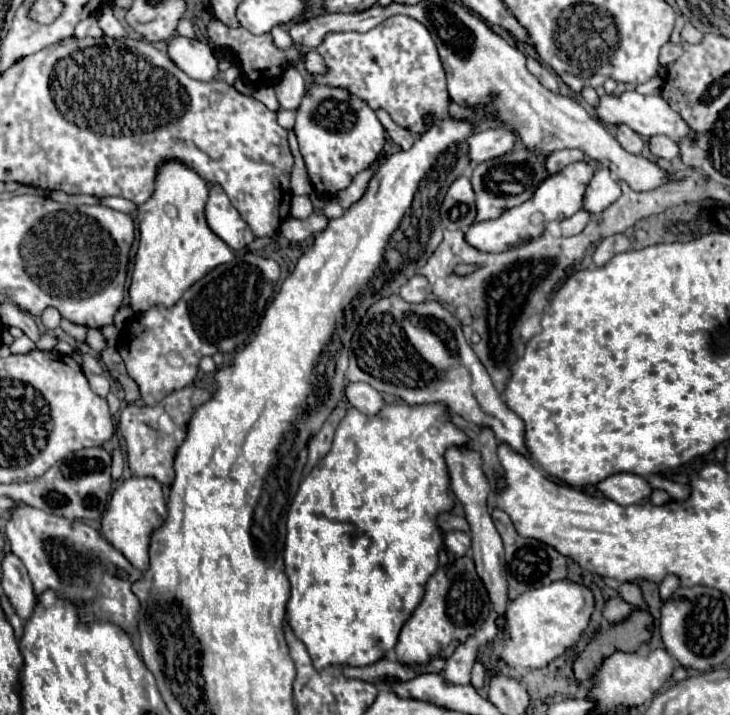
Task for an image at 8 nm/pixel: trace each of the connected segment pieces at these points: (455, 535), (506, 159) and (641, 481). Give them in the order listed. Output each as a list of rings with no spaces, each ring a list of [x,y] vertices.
[[[462,531],[446,533],[444,545],[446,545],[446,549],[448,549],[452,555],[464,557],[464,555],[470,551],[470,535],[466,535],[466,533],[462,533]]]
[[[518,147],[518,149],[514,149],[502,157],[496,157],[492,161],[474,165],[472,189],[476,193],[476,209],[478,209],[474,223],[496,219],[506,209],[512,209],[516,205],[528,201],[534,195],[534,191],[540,187],[544,177],[546,177],[544,159],[540,161],[540,157],[536,153],[532,153],[530,149],[524,149],[524,147]]]
[[[616,473],[600,481],[598,491],[602,491],[608,499],[616,501],[618,505],[632,505],[640,503],[642,499],[648,499],[652,493],[652,487],[648,481],[634,473]]]

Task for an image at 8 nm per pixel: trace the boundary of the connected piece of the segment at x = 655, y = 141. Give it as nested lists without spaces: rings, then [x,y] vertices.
[[[654,135],[654,137],[650,137],[648,145],[650,145],[652,155],[658,157],[658,159],[672,161],[674,157],[678,157],[678,145],[670,137],[666,137],[666,135]]]

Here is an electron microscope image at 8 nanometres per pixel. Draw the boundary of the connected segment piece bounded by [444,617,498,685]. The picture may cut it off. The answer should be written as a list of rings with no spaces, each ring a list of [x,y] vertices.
[[[486,619],[480,629],[476,629],[464,643],[460,643],[456,647],[456,651],[452,653],[452,657],[446,661],[444,667],[444,677],[456,685],[468,685],[470,683],[470,671],[472,665],[478,657],[478,651],[482,645],[490,643],[494,637],[498,635],[496,631],[496,623],[494,619]]]

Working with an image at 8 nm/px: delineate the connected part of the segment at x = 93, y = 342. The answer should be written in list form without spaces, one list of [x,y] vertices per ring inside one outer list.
[[[88,329],[88,337],[86,337],[86,343],[94,349],[94,351],[102,351],[106,347],[106,341],[104,337],[96,331],[96,329]]]

